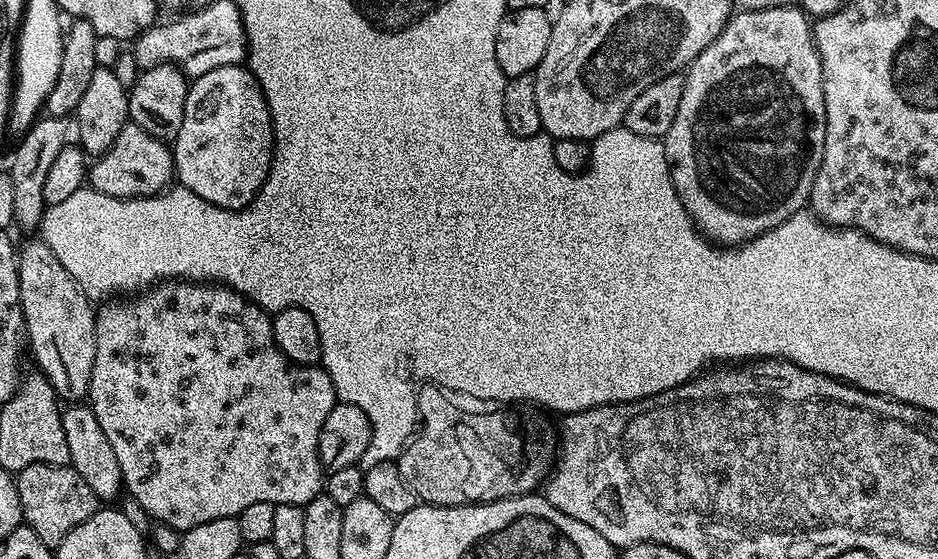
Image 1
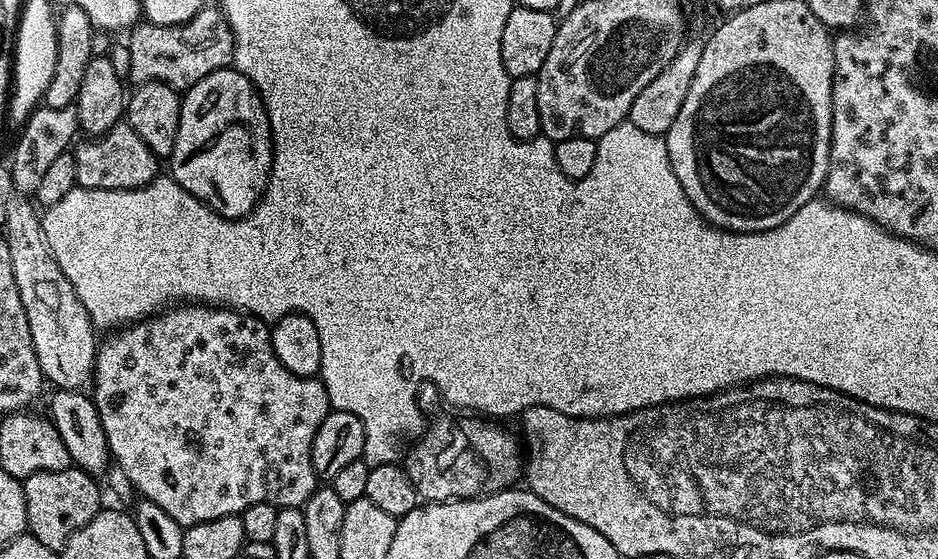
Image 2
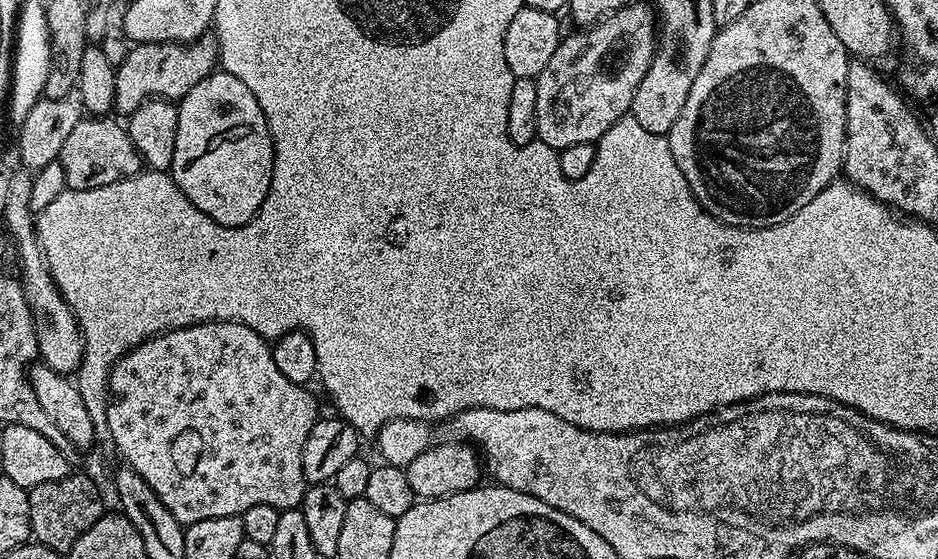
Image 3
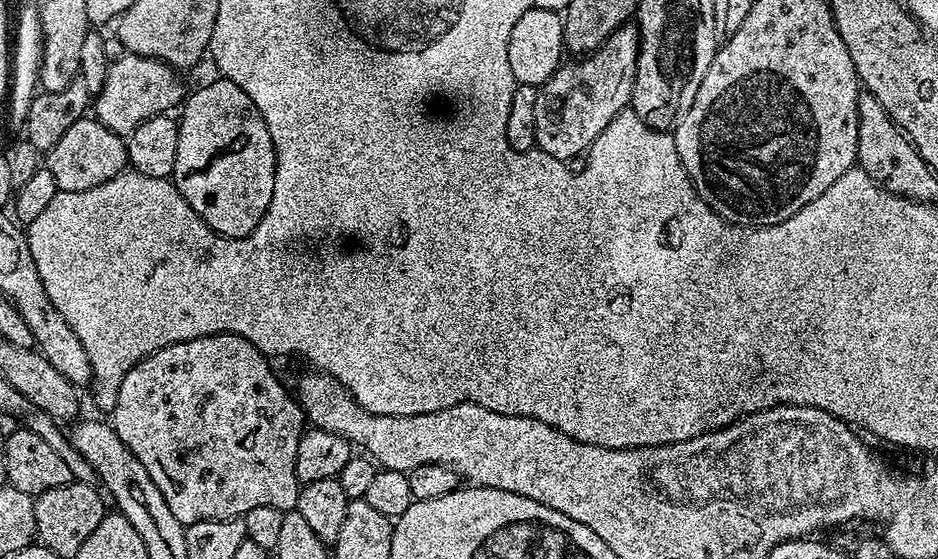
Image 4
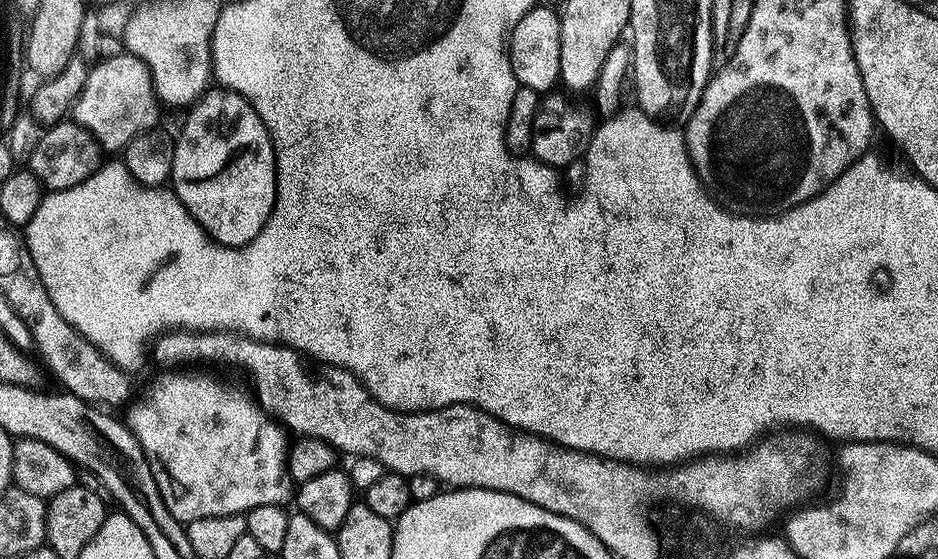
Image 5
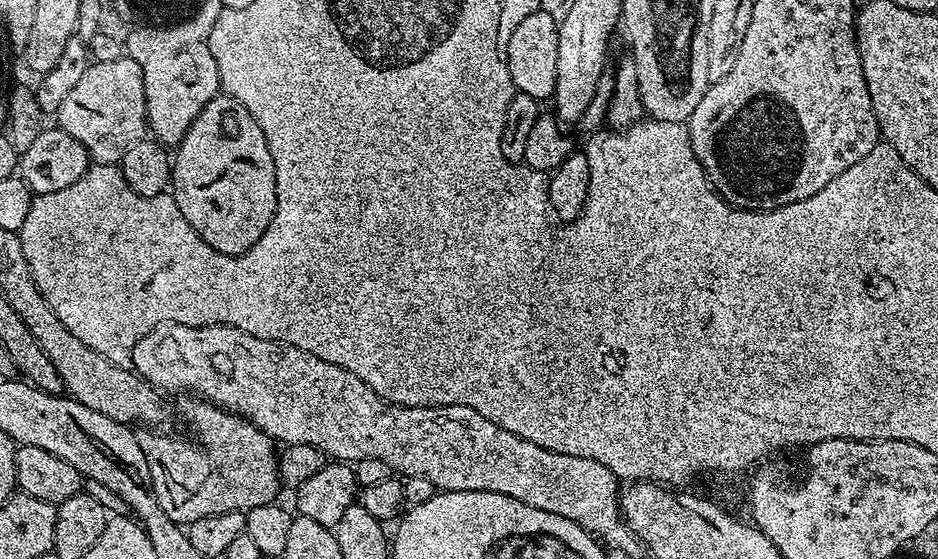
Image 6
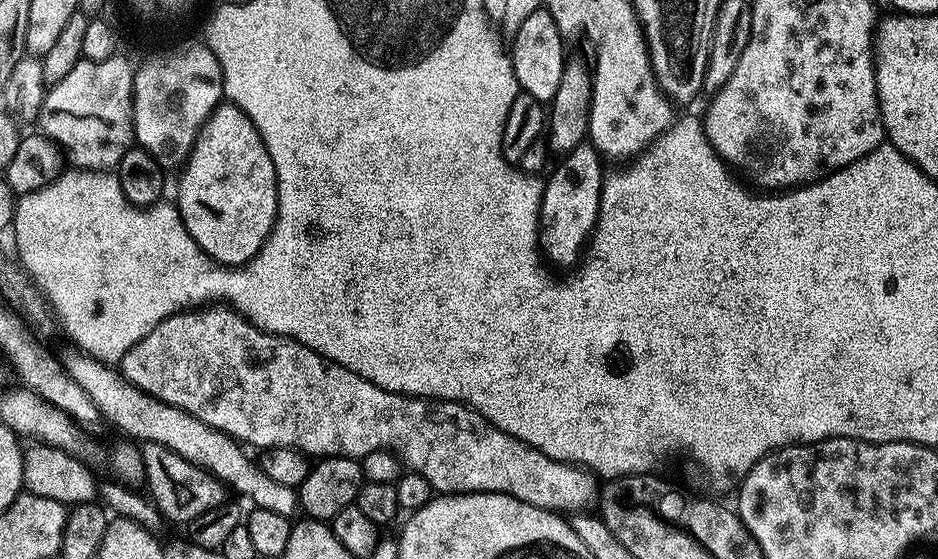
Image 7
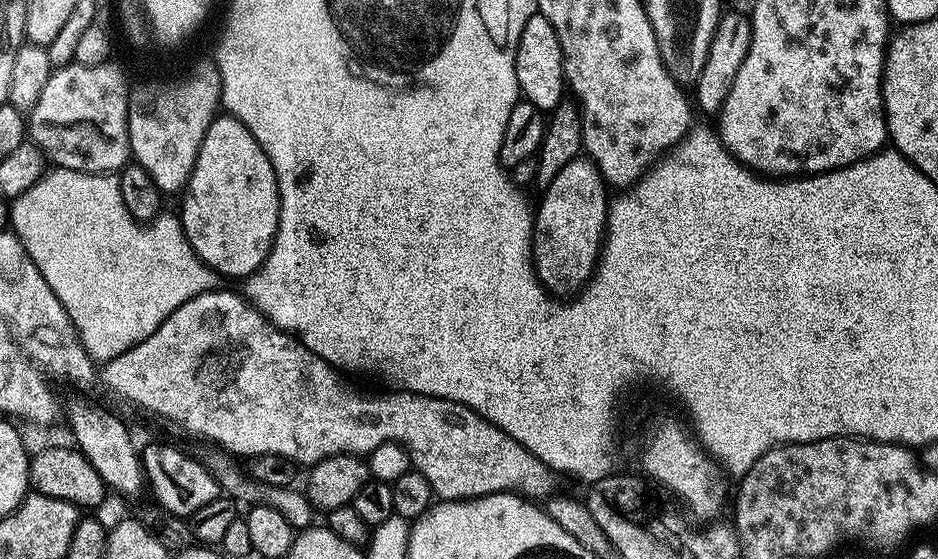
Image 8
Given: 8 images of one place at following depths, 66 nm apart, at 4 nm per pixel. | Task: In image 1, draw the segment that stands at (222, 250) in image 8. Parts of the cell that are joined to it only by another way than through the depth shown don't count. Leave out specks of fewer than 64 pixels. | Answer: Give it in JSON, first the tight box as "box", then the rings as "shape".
{"box":[174,64,273,210],"shape":[[[231,64],[210,70],[210,74],[195,77],[188,90],[182,130],[178,130],[178,138],[174,141],[175,179],[198,194],[198,198],[206,198],[206,202],[214,206],[229,210],[244,208],[256,197],[268,171],[272,169],[273,143],[268,103],[247,67]]]}

